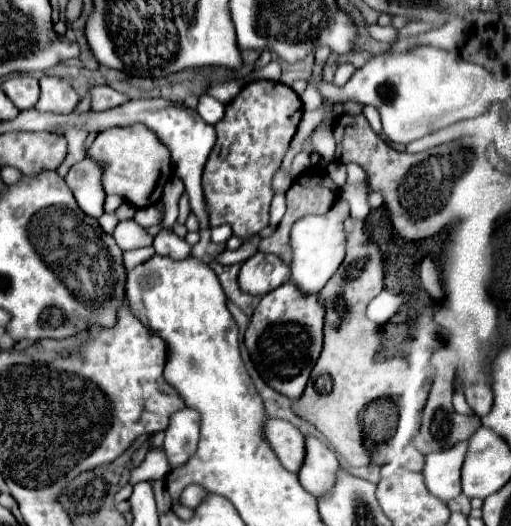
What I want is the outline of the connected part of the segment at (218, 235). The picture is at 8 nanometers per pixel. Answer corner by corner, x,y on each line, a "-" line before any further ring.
219,225
219,227
211,227
211,241
213,243
225,243
231,237
231,227
229,225

